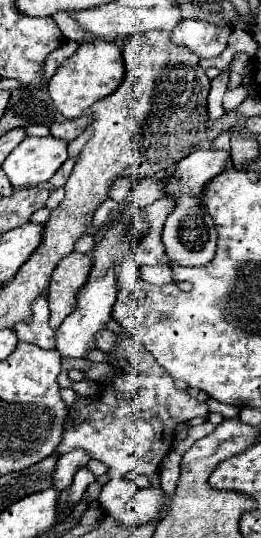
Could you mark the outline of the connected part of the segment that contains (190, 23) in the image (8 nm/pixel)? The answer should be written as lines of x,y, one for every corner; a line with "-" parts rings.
181,20
171,32
171,42
187,46
199,58
217,58
227,48
231,26
213,26
199,20

